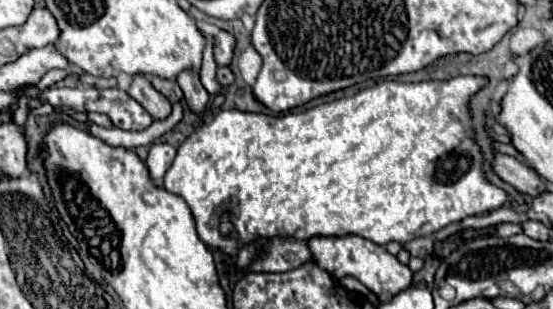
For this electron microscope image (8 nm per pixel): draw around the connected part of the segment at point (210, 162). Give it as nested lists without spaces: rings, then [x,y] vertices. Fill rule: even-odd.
[[[456,76],[450,80],[428,80],[428,82],[394,82],[394,80],[384,80],[384,82],[376,82],[370,88],[364,88],[360,92],[356,92],[354,96],[346,96],[340,100],[332,100],[332,102],[324,102],[320,106],[314,106],[310,110],[304,112],[288,112],[286,116],[270,116],[270,114],[254,114],[254,112],[242,112],[242,110],[220,110],[214,118],[210,118],[208,122],[204,122],[200,128],[196,128],[186,140],[184,144],[178,148],[178,154],[170,166],[170,170],[164,176],[164,188],[172,194],[178,194],[186,200],[188,208],[192,210],[192,216],[196,220],[196,228],[198,228],[198,236],[214,248],[220,248],[224,254],[234,256],[236,250],[258,238],[258,236],[266,236],[272,238],[260,252],[260,256],[256,258],[256,262],[250,266],[252,272],[286,272],[292,268],[298,268],[300,264],[312,260],[312,254],[306,246],[306,240],[312,236],[346,236],[346,234],[356,234],[362,238],[368,238],[376,244],[388,244],[392,240],[406,244],[414,238],[420,236],[428,236],[438,232],[440,228],[452,224],[452,222],[460,222],[468,216],[474,214],[486,214],[492,212],[496,208],[500,208],[506,200],[508,200],[508,192],[494,186],[492,182],[486,180],[484,176],[484,154],[482,148],[476,144],[474,140],[474,130],[472,130],[472,114],[470,114],[470,98],[488,84],[488,78],[484,76]],[[222,212],[228,212],[230,218],[234,220],[236,232],[230,238],[224,238],[218,230],[220,224],[220,216]],[[284,236],[296,236],[294,242],[284,240]]]

